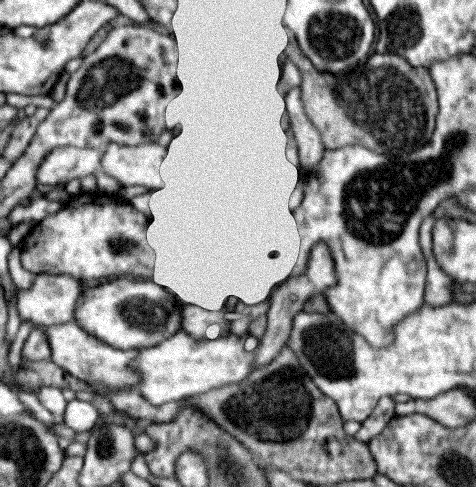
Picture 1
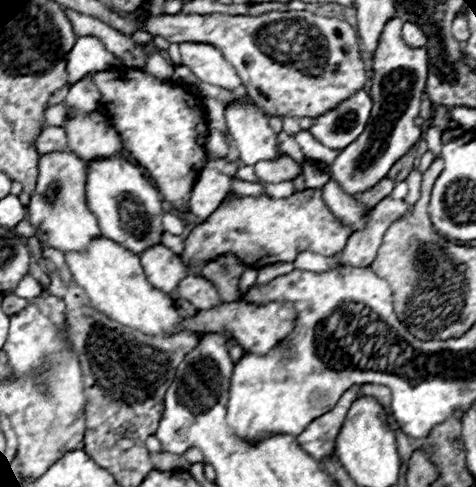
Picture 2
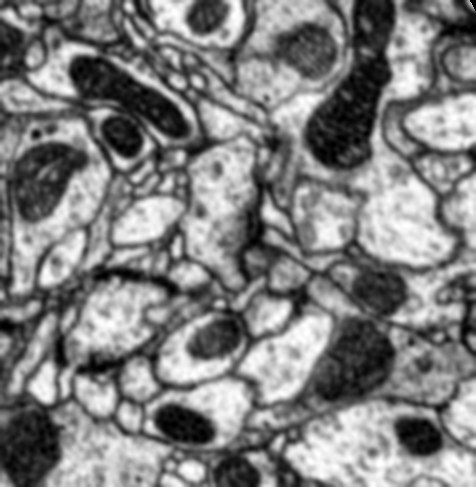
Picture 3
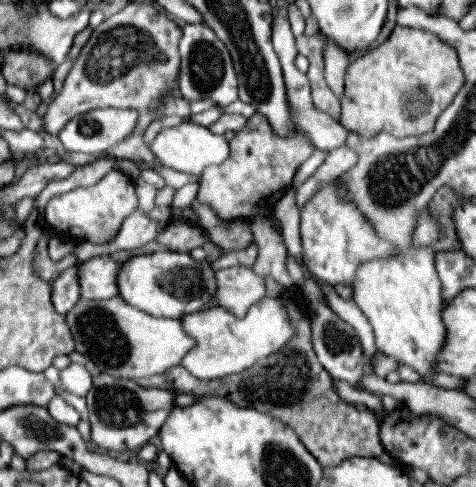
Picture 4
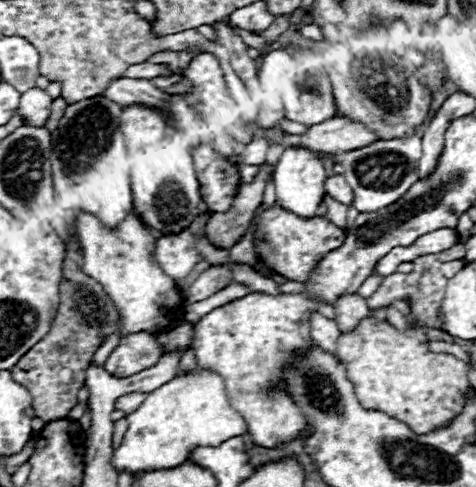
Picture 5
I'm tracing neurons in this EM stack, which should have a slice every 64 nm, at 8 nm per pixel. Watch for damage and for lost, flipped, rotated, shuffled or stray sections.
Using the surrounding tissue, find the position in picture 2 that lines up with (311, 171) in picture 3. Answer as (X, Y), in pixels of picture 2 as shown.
(314, 313)

